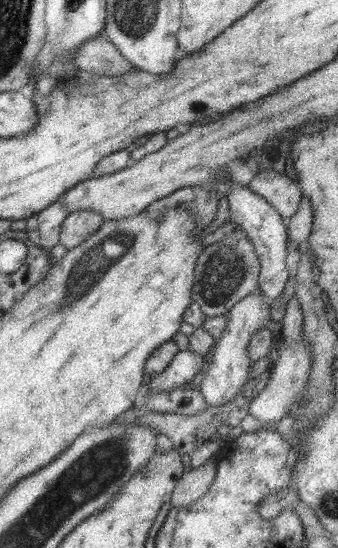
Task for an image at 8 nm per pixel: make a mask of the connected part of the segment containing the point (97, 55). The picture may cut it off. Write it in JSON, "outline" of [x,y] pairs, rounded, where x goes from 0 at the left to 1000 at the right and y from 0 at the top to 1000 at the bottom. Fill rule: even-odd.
{"outline":[[[302,58],[281,68],[260,69],[225,91],[213,113],[231,130],[266,130],[281,137],[349,139],[396,124]]]}

